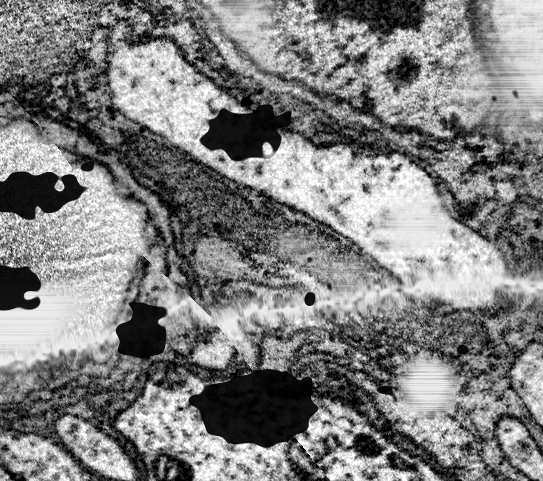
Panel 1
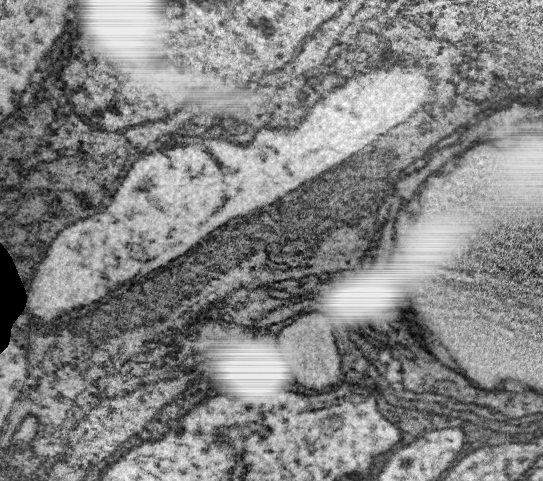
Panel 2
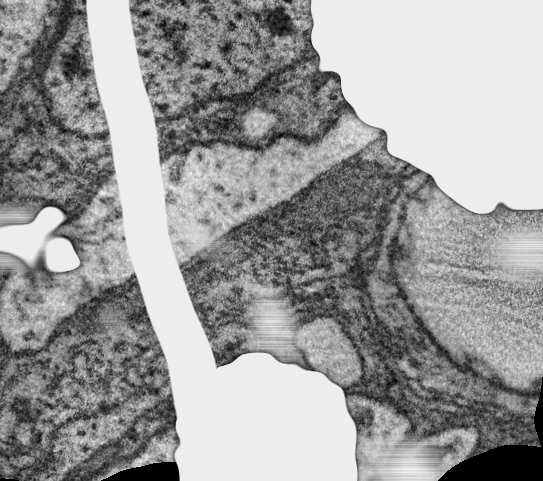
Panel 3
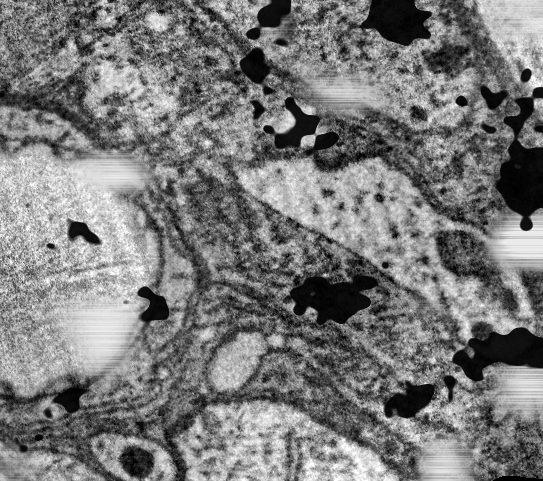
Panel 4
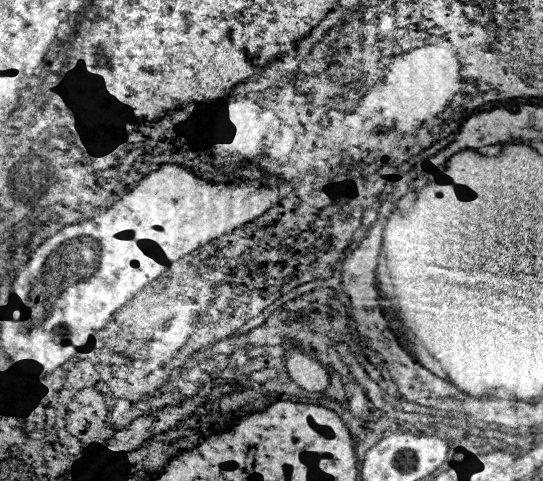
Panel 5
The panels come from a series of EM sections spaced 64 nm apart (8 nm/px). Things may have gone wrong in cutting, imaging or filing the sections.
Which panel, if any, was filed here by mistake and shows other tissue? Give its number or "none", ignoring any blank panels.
none

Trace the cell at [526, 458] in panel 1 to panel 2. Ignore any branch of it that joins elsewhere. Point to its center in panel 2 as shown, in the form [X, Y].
[26, 432]

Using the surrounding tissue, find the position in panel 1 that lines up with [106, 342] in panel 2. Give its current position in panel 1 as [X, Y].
[437, 355]

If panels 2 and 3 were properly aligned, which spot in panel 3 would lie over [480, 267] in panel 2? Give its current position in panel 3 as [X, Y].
[493, 265]

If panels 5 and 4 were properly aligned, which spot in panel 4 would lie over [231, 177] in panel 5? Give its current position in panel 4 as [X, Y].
[311, 177]

